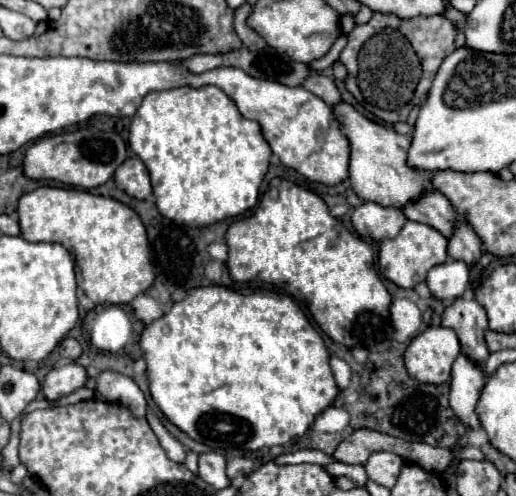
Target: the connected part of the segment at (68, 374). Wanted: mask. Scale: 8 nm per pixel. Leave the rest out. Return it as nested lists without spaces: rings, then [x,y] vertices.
[[[70,362],[60,368],[52,368],[44,382],[42,382],[42,392],[48,400],[56,400],[62,396],[72,394],[76,388],[82,388],[86,382],[86,370],[78,366],[76,362]]]

